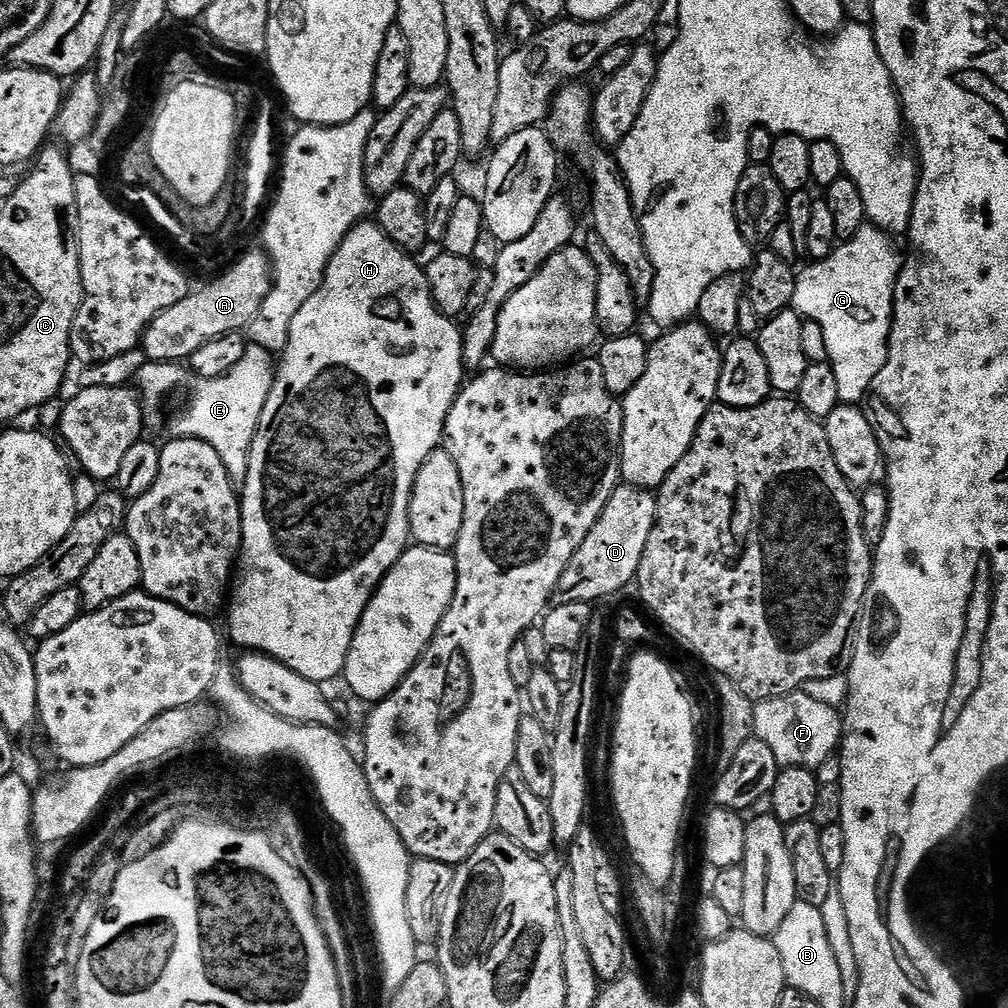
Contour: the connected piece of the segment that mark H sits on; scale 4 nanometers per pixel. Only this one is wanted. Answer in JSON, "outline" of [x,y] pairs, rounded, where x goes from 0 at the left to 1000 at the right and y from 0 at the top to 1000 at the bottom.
{"outline":[[[358,220],[345,229],[329,253],[317,287],[306,297],[300,308],[296,308],[296,312],[292,312],[292,319],[288,319],[286,342],[277,354],[274,378],[268,387],[268,395],[264,395],[264,403],[260,407],[260,415],[256,419],[256,427],[246,451],[246,469],[238,492],[242,539],[238,542],[232,582],[224,603],[226,631],[240,643],[238,645],[262,648],[282,658],[293,669],[318,681],[340,668],[349,634],[363,601],[372,591],[381,570],[397,557],[406,543],[405,503],[413,471],[426,450],[438,443],[440,420],[462,377],[457,326],[434,308],[425,277],[421,275],[421,267],[409,258],[412,257],[406,251],[400,250],[395,243],[387,240],[387,236],[383,236],[381,229],[372,220]]]}

